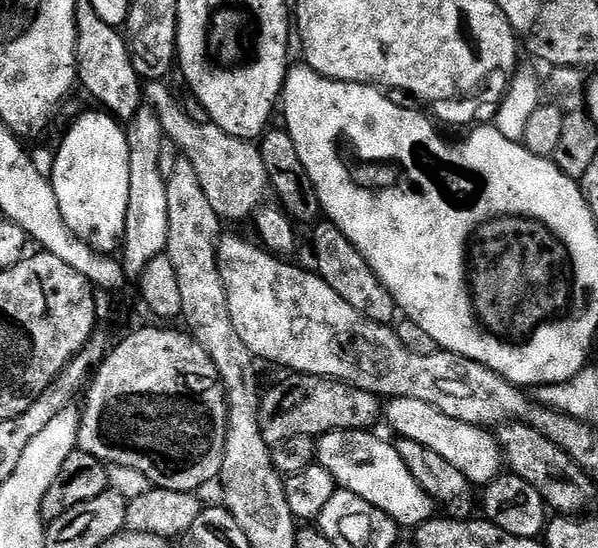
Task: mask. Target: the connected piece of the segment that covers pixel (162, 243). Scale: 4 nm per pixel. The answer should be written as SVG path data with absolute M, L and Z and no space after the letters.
M141 109L136 113L136 117L129 120L128 130L126 132L126 140L130 146L130 184L128 185L128 213L126 214L126 233L124 236L124 246L121 248L120 254L121 262L124 264L127 276L138 277L141 276L142 271L148 265L148 261L157 260L159 256L166 250L166 242L168 241L168 189L166 188L167 176L164 174L164 167L162 171L162 159L158 154L162 151L162 141L164 142L164 134L162 132L161 121L157 114L152 109Z

